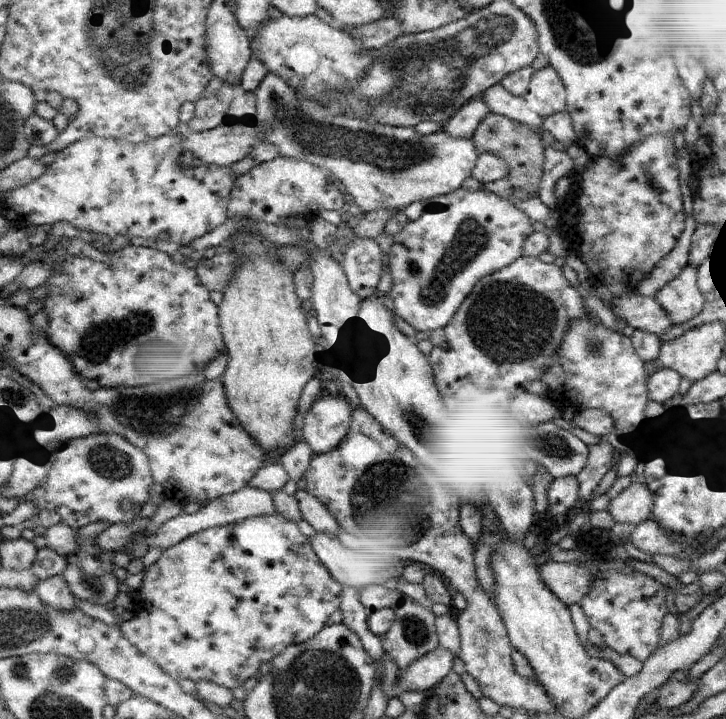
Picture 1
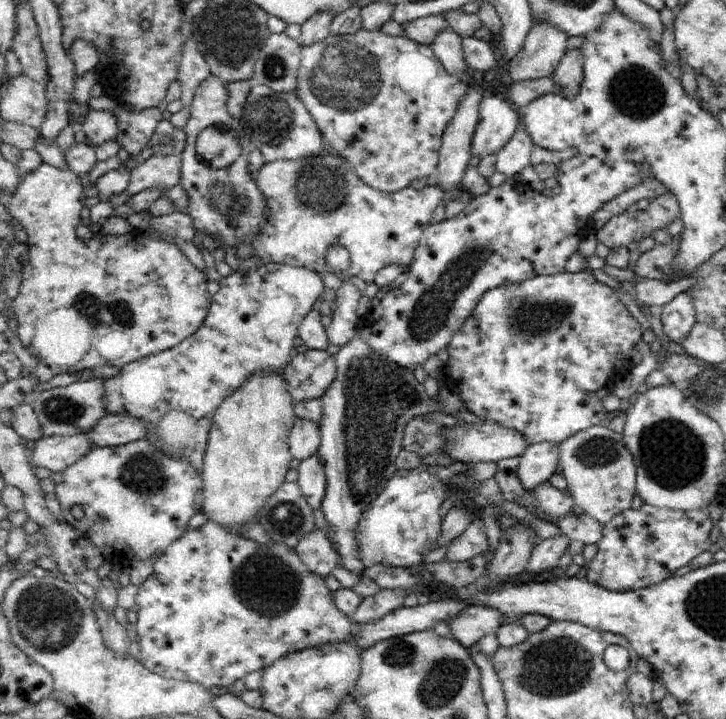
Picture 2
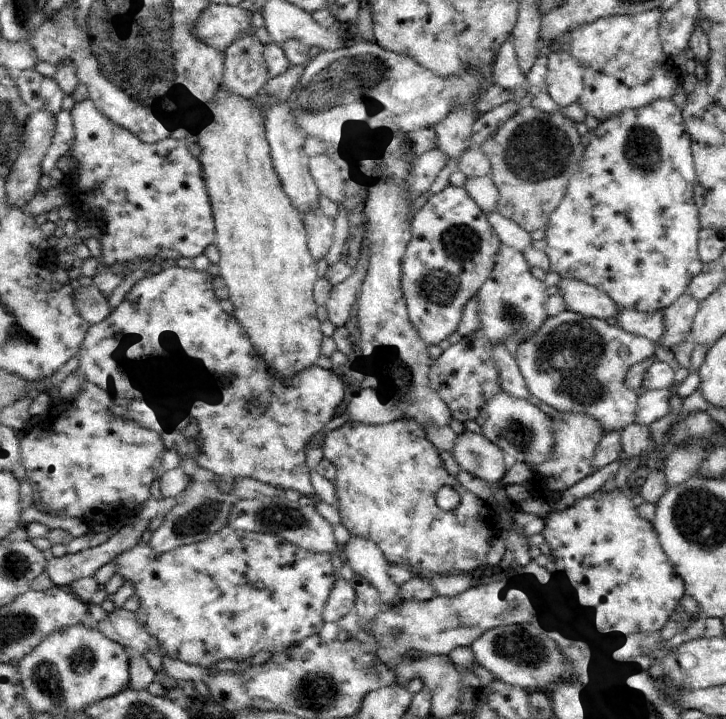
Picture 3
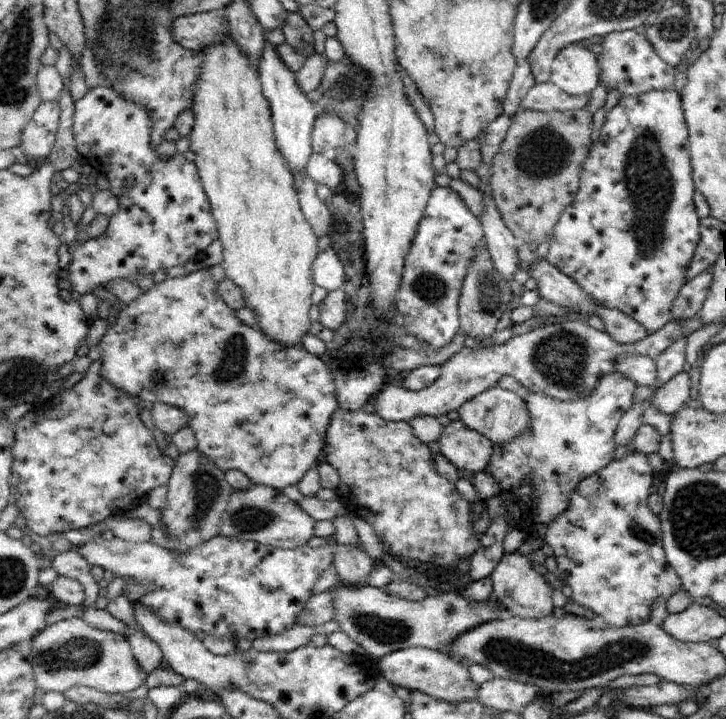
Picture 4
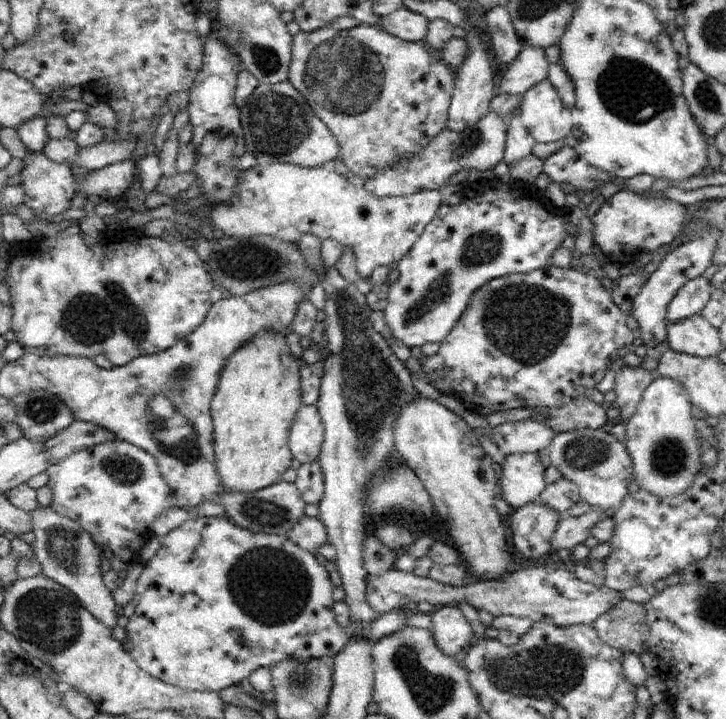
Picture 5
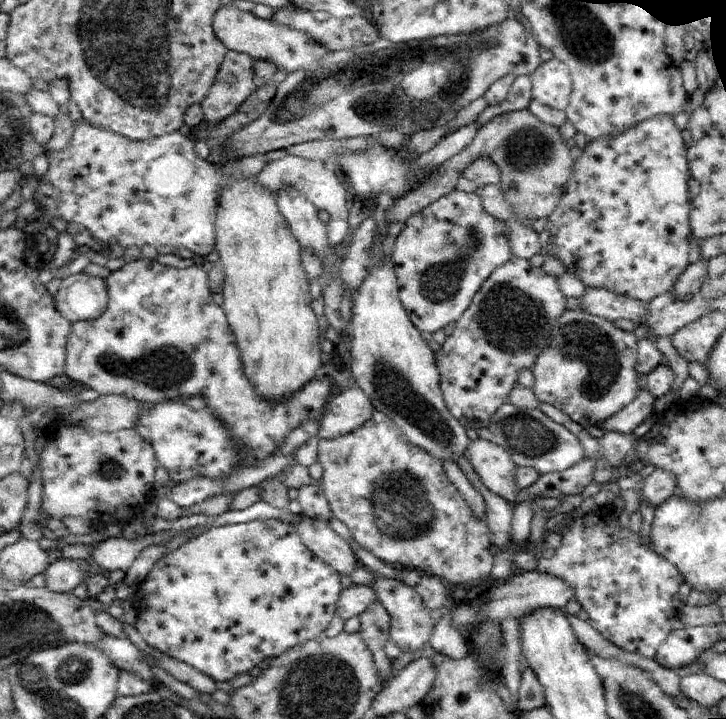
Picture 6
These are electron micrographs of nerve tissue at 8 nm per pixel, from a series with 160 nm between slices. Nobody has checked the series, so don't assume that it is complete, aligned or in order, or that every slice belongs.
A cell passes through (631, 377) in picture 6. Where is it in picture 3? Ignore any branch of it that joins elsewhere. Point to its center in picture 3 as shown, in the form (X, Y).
(578, 364)

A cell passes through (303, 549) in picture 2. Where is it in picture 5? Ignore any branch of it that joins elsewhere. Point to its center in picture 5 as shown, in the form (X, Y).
(311, 534)

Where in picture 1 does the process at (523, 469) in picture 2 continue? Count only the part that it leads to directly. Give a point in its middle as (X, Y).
(515, 501)

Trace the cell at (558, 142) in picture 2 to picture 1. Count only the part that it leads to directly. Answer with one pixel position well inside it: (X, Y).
(547, 95)

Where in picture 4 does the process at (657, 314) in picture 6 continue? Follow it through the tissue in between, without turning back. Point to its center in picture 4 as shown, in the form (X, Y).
(626, 330)

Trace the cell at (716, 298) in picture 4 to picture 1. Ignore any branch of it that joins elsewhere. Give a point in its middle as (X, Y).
(694, 355)

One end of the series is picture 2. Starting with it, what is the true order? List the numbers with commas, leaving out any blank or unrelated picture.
2, 5, 1, 6, 3, 4

